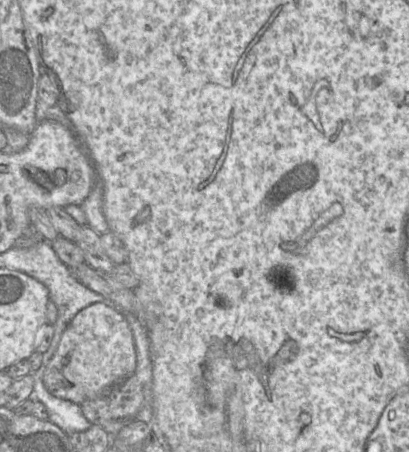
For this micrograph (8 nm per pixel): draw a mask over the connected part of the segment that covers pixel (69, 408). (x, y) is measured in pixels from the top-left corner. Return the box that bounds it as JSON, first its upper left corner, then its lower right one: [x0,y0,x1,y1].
[28,367,91,433]

